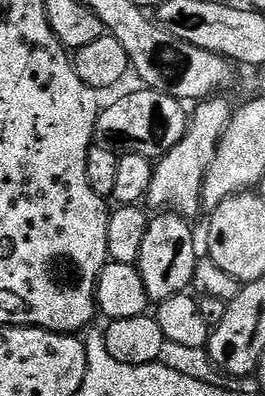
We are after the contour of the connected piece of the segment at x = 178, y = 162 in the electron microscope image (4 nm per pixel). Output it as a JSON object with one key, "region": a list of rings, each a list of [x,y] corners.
{"region":[[[224,95],[201,101],[191,110],[186,135],[171,151],[155,162],[150,191],[146,198],[147,204],[153,205],[153,210],[171,210],[171,212],[189,219],[196,219],[196,216],[202,213],[200,204],[202,183],[206,179],[206,171],[210,167],[210,163],[214,163],[216,145],[220,142],[220,136],[226,131],[233,112],[234,105],[231,105]]]}

